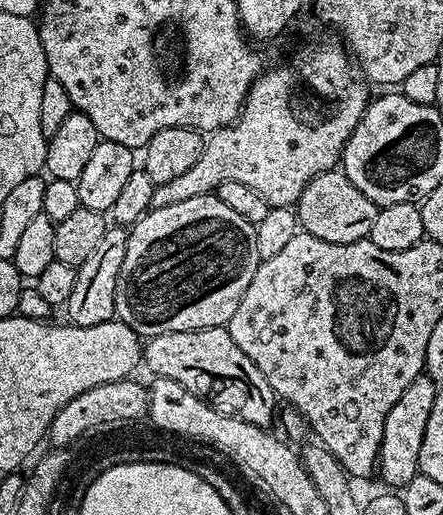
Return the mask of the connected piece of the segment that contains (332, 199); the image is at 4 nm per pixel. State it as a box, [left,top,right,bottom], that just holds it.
[296,169,378,243]

